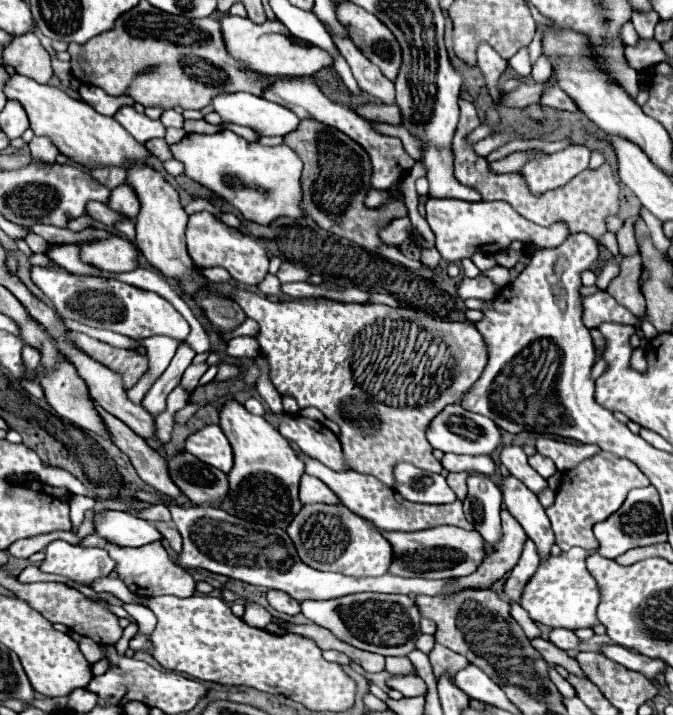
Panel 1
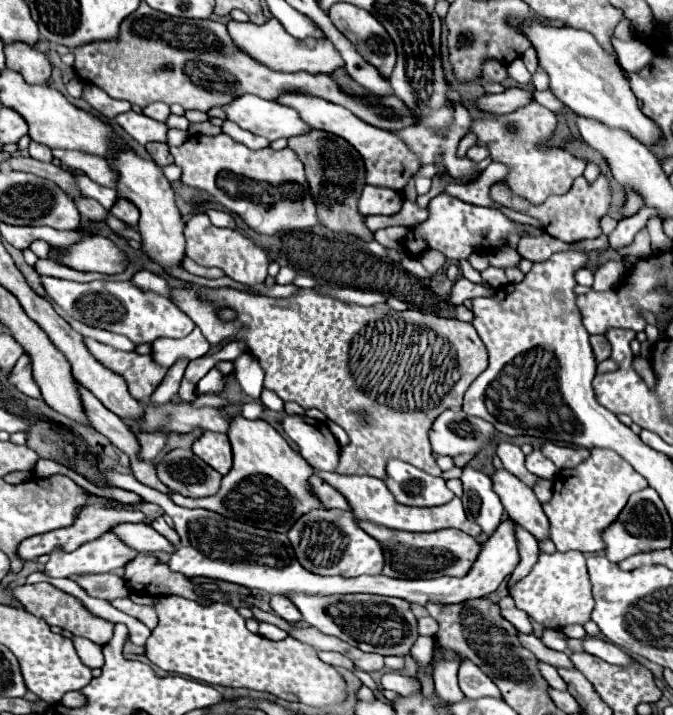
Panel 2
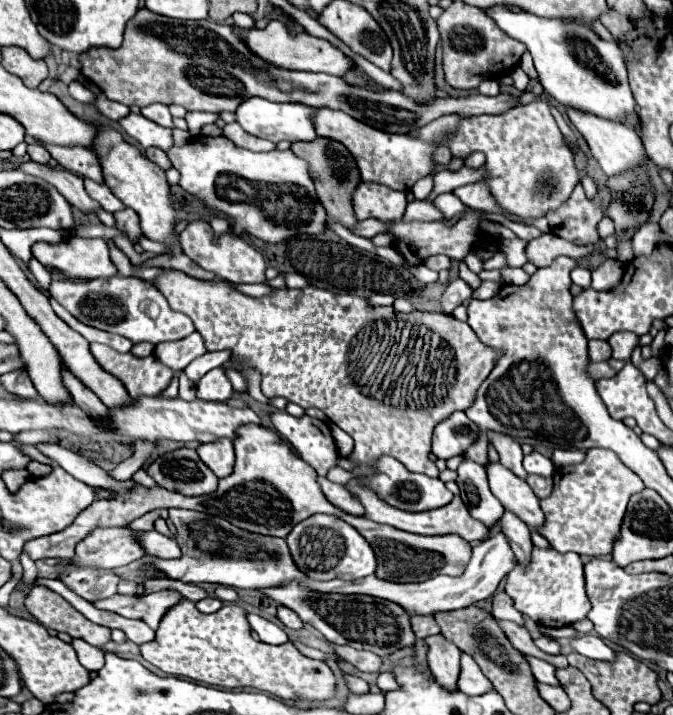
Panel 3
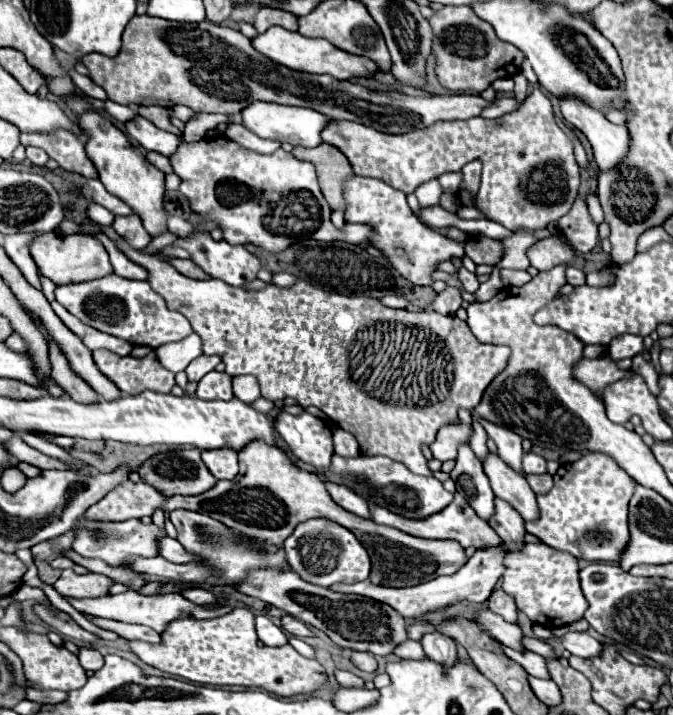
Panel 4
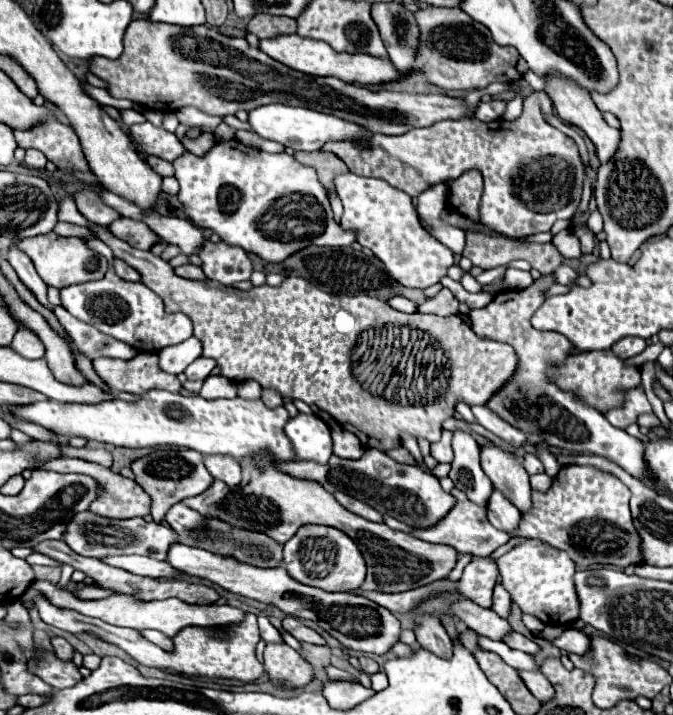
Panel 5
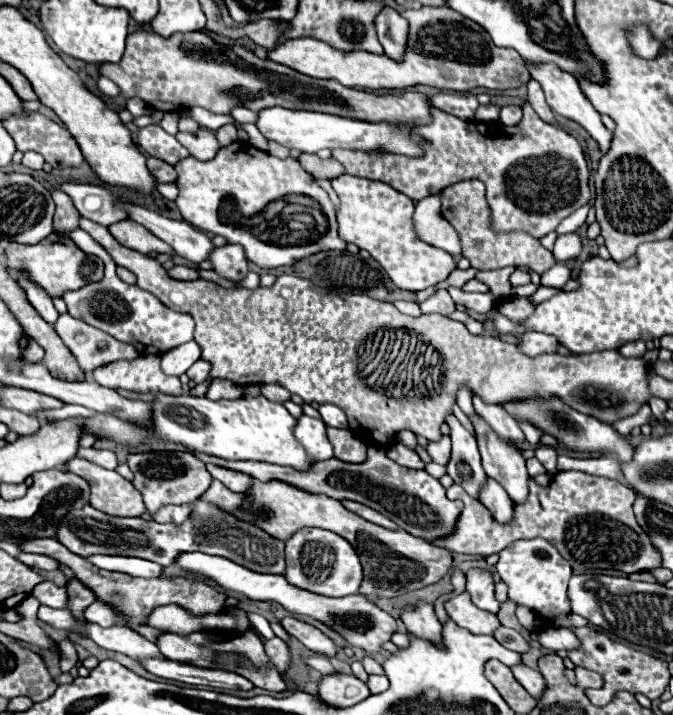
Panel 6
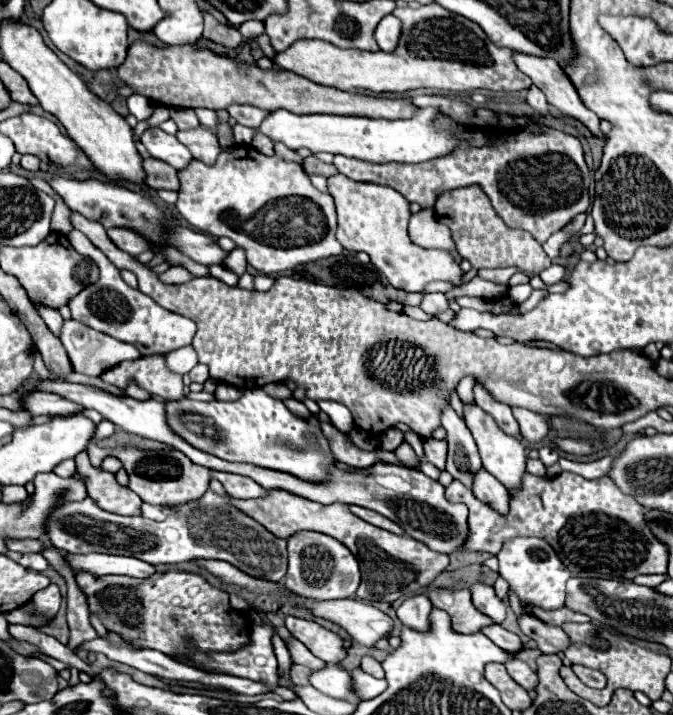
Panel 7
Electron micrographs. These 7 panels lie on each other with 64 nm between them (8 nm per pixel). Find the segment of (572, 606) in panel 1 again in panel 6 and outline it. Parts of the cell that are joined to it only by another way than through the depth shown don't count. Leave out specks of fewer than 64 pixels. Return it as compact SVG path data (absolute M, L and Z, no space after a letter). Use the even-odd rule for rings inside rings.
M542 538L518 540L512 546L500 552L500 560L496 570L508 586L508 598L520 606L526 606L534 612L544 624L552 624L554 618L570 612L568 604L568 580L572 576L572 568L568 560L560 556L560 552Z

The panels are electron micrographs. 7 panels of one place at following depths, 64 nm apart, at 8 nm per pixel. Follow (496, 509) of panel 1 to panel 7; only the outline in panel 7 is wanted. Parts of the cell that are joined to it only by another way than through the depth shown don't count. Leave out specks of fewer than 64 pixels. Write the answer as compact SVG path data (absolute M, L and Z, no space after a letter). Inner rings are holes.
M450 406L442 408L442 426L446 428L448 440L446 472L450 472L454 480L460 480L466 488L472 488L472 480L482 468L472 432L468 432L464 420Z

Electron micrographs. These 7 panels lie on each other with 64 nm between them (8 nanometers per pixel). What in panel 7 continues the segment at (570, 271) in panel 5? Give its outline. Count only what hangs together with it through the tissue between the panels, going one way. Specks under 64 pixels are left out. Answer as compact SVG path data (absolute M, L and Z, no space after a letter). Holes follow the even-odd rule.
M552 264L550 268L546 268L546 270L540 274L540 278L544 280L546 286L552 286L552 284L562 282L564 276L566 276L566 268L564 268L562 264Z

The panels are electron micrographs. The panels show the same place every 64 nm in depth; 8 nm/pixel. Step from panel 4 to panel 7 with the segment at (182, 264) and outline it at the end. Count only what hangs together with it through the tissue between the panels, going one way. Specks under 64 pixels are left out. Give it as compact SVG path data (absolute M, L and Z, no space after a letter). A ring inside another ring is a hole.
M170 266L164 274L160 274L160 278L162 282L168 282L168 284L182 284L182 282L192 280L194 276L184 266Z

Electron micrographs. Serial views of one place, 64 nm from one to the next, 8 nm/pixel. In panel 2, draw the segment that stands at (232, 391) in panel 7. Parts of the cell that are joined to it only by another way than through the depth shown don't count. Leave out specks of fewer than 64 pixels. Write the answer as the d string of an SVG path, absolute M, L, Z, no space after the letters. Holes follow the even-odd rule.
M212 368L200 382L198 382L198 392L208 394L208 392L218 392L222 386L222 374L218 368Z

